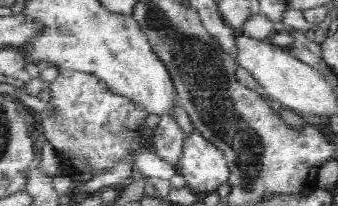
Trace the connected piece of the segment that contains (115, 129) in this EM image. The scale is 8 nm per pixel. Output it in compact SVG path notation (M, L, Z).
M60 69L48 90L51 94L49 103L57 111L50 117L41 116L39 124L43 126L42 135L56 149L65 168L72 166L74 158L81 158L93 166L95 175L97 172L110 171L123 157L131 154L132 163L146 177L170 180L177 174L176 169L162 158L139 148L146 140L139 131L145 128L147 115L126 97L112 94L98 77L77 70Z

